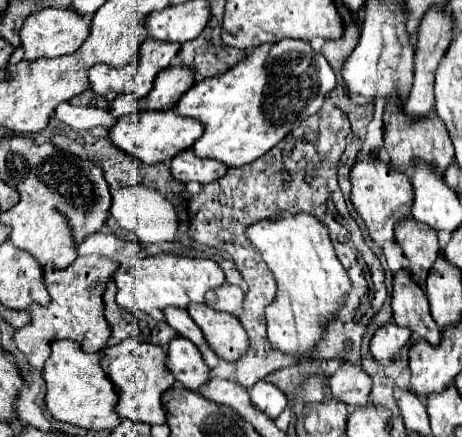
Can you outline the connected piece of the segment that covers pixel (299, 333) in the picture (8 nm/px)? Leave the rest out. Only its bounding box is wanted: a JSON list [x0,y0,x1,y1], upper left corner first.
[246,214,350,354]

